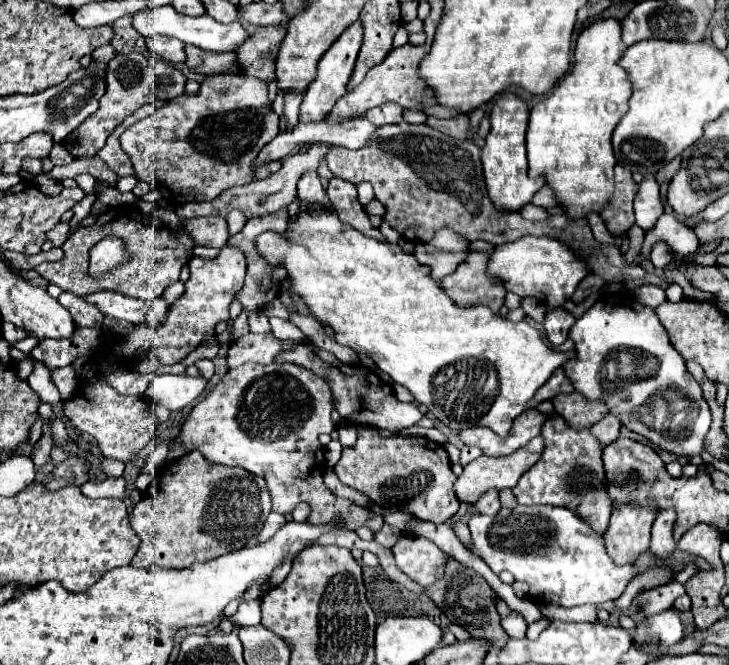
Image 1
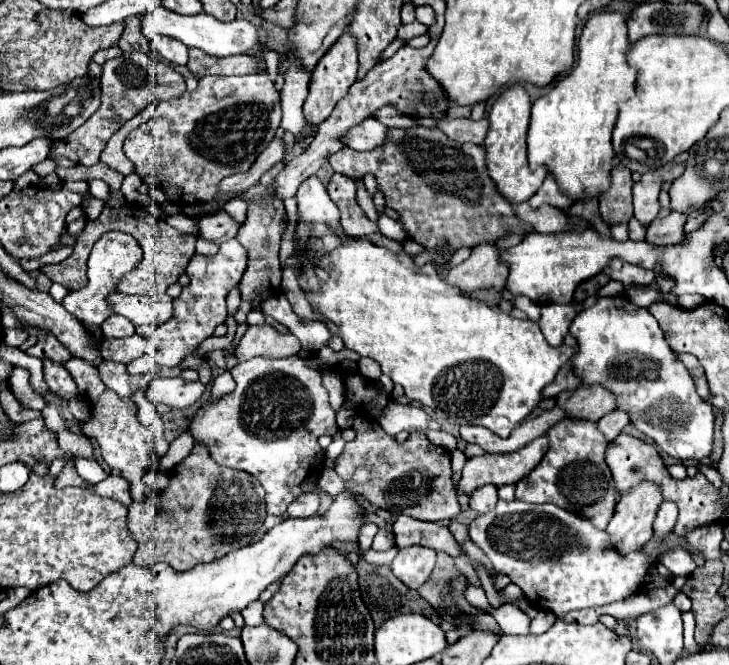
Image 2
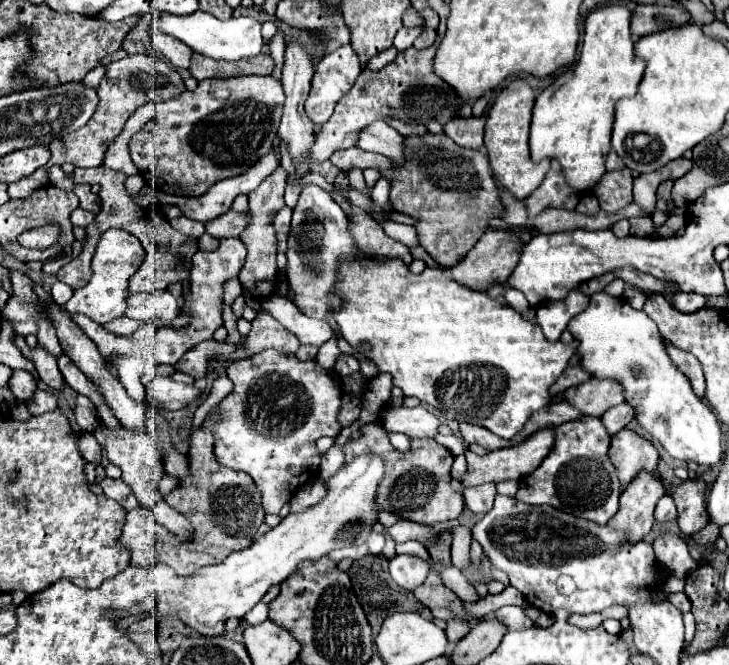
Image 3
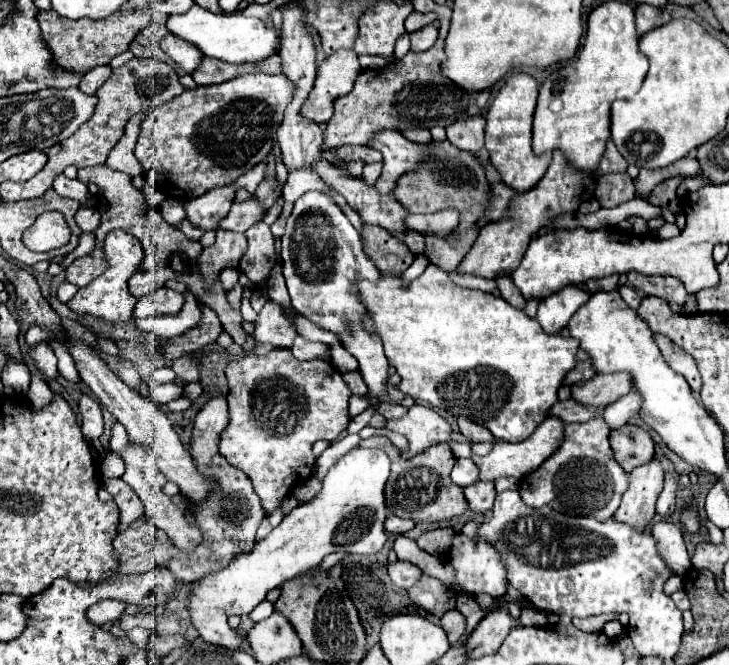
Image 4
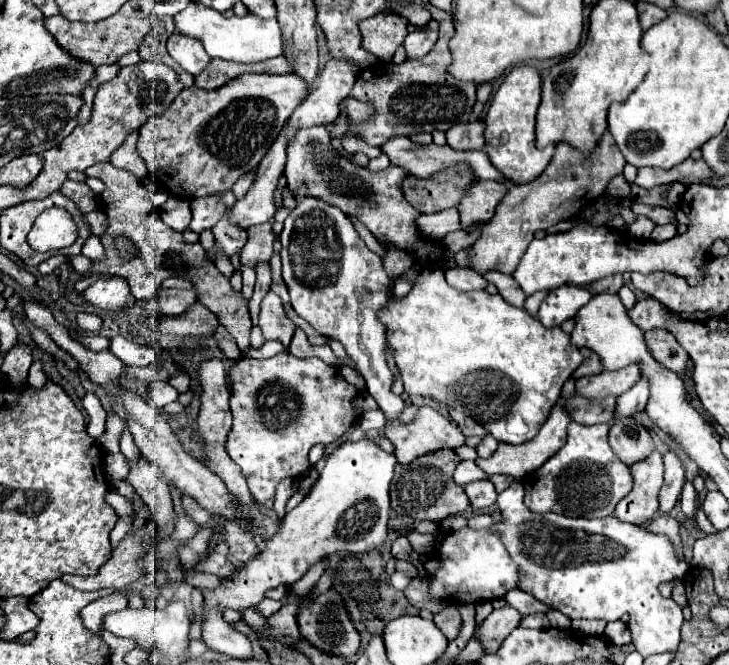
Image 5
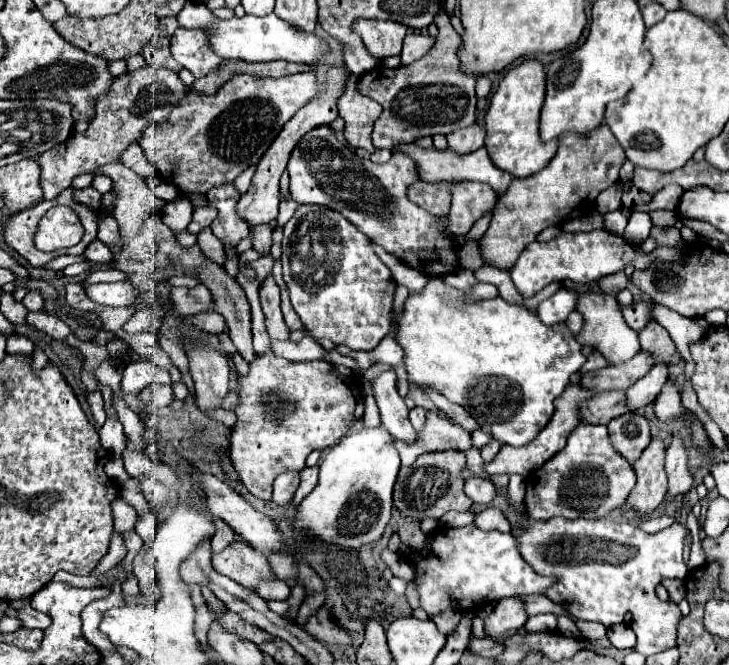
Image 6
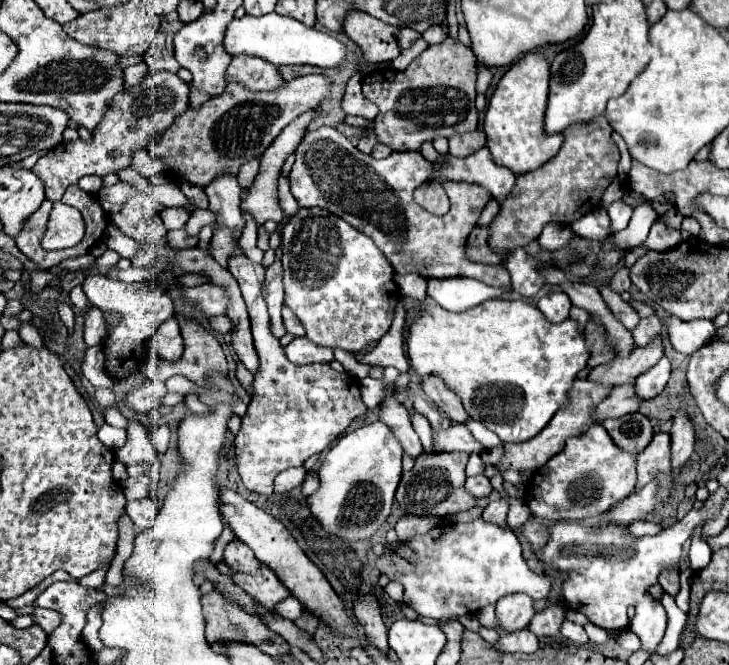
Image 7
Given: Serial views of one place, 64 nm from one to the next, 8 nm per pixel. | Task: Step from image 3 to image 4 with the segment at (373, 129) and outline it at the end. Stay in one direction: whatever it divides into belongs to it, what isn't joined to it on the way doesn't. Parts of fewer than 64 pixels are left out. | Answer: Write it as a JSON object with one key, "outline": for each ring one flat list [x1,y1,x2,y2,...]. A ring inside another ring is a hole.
{"outline":[[380,132,380,136,376,136,376,140,372,140,368,146,384,156,384,168,376,182,376,190,380,194,388,194,394,188,394,180,400,174,414,170,430,150,426,144,414,144,406,140,400,132]]}

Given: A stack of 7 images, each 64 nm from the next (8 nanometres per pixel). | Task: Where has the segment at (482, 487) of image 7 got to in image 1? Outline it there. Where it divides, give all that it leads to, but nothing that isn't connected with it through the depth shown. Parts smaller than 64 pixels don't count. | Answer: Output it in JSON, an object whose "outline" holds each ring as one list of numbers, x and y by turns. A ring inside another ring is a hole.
{"outline":[[488,490,486,494,480,496,480,500,474,504,474,510,480,514,488,514,494,516,500,510,500,500,498,500,498,492,496,490]]}

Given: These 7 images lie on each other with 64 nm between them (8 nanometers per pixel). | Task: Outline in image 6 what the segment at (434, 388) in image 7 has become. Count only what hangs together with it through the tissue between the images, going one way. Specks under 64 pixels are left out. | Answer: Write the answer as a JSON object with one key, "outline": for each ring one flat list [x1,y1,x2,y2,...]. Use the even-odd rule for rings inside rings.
{"outline":[[428,388,428,390,424,390,426,394,428,394,428,398,450,418,450,420,454,420,456,424,460,424,462,428,466,428,466,432,474,432,474,430,478,430,480,426,474,422,474,418,462,408,462,406,458,406,458,404,452,404,452,402,448,402,442,394,438,394,438,392,434,392,432,388]]}

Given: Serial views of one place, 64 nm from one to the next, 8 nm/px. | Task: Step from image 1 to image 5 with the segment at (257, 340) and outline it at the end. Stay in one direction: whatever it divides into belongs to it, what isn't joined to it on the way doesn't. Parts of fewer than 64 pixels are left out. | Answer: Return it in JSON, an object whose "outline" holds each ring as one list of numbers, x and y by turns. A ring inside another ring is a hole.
{"outline":[[268,292,266,298,262,300,262,308,260,308,260,318,258,318,258,326,262,330,264,340,278,340,284,346,290,344,292,336,294,336,294,322,288,320,280,298,274,292]]}

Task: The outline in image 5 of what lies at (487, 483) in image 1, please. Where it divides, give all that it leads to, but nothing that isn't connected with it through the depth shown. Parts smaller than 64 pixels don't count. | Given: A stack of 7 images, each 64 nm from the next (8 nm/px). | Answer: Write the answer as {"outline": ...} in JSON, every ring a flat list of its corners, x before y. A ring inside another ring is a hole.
{"outline":[[562,398,558,400,558,404,552,408,552,416,548,416,548,420,544,422,544,426,540,428,538,436,534,436,528,444,518,444,518,446,512,446,512,444,504,444,500,442,498,444,498,450,490,456,490,458,476,458,476,464,488,474,488,476,494,476,494,474,508,474,508,476,514,476,514,478,524,478,528,476,528,472,534,472,536,468,540,468,550,456,554,456,562,446,564,446,564,440,566,440,566,426,572,422,566,414,566,410,562,408]]}

